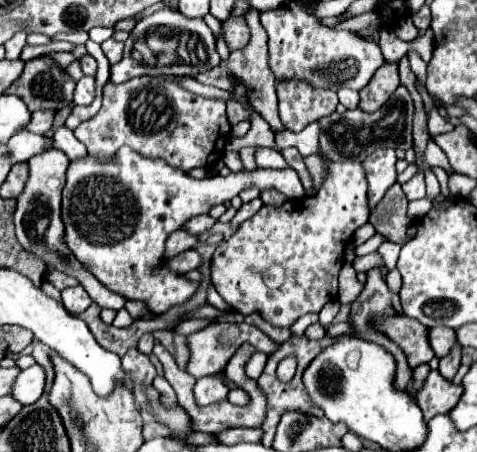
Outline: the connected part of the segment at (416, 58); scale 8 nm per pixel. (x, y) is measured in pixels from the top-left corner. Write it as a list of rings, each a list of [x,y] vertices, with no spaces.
[[[410,50],[408,54],[408,60],[410,60],[410,68],[416,72],[416,76],[420,78],[422,86],[424,86],[424,76],[426,76],[426,62],[420,58],[420,54],[416,50]]]

